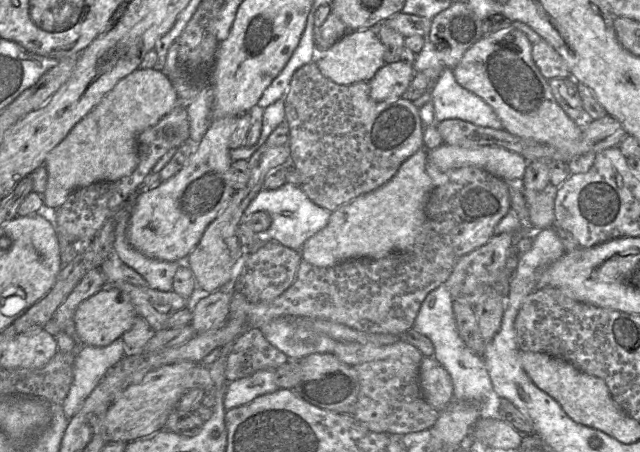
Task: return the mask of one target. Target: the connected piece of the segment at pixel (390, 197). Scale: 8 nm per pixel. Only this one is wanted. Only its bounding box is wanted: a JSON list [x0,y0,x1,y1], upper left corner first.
[302,123,443,268]

